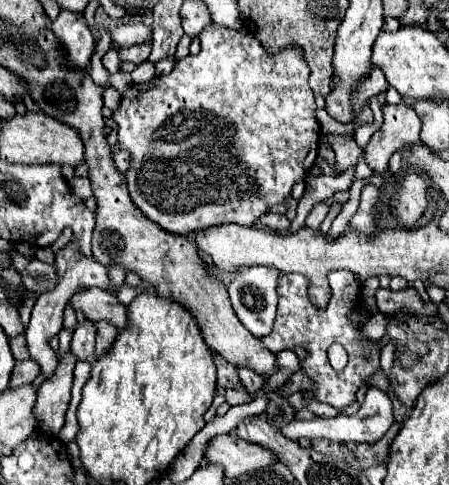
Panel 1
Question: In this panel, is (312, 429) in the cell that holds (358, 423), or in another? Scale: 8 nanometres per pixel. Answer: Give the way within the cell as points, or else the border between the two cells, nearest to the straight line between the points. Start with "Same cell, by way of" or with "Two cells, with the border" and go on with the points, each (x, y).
Same cell, by way of (335, 425)

